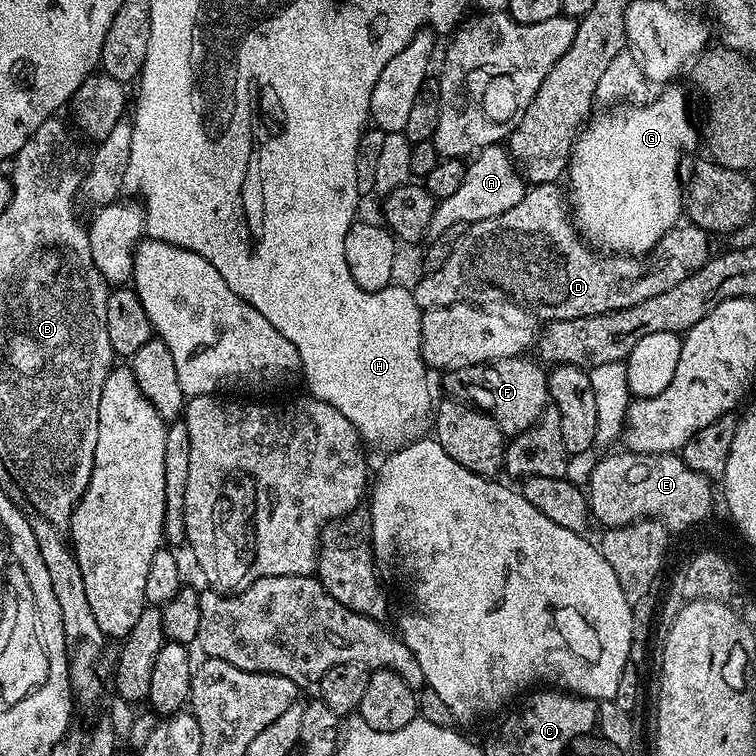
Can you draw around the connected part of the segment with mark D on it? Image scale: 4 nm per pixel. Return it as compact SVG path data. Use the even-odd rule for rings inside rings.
M559 183L533 184L512 209L497 217L467 225L450 258L446 258L438 270L421 275L416 289L410 292L412 301L421 310L445 308L451 304L480 306L485 303L487 296L495 294L496 288L501 288L510 299L525 304L543 322L569 320L638 306L646 302L646 298L666 294L666 290L674 290L678 282L697 272L710 259L709 233L691 222L685 223L685 228L673 228L652 247L651 252L643 256L601 254L589 247L577 232L573 217L566 207L565 193L564 196L560 193L560 187Z

